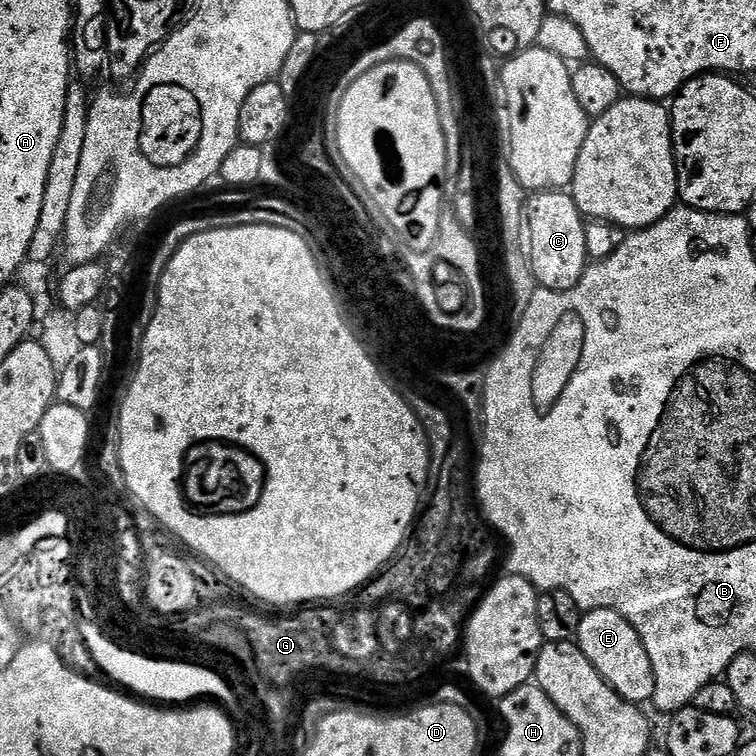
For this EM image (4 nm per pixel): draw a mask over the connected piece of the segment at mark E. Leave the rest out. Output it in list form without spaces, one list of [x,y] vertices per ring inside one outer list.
[[[605,608],[584,612],[580,617],[575,643],[580,645],[582,654],[590,658],[590,666],[594,666],[594,670],[598,670],[598,674],[602,674],[602,678],[622,698],[637,706],[647,705],[651,701],[656,683],[654,670],[650,666],[650,654],[646,654],[646,646],[642,646],[638,630],[634,630],[622,614]]]

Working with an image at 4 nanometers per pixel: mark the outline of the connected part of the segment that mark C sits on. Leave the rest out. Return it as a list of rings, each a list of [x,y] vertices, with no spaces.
[[[571,191],[533,192],[524,209],[526,255],[539,287],[569,292],[582,278],[590,263],[586,250],[586,218],[578,210]]]

